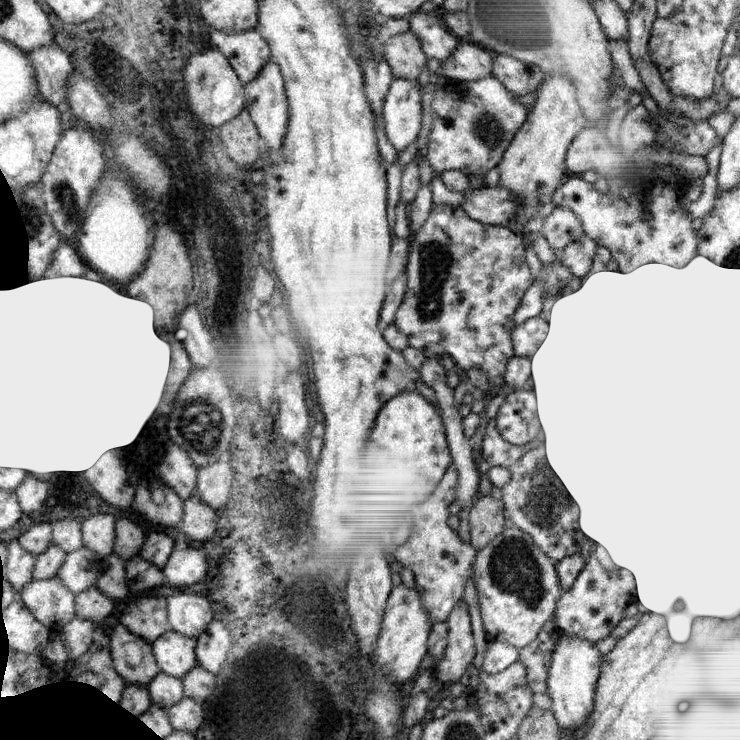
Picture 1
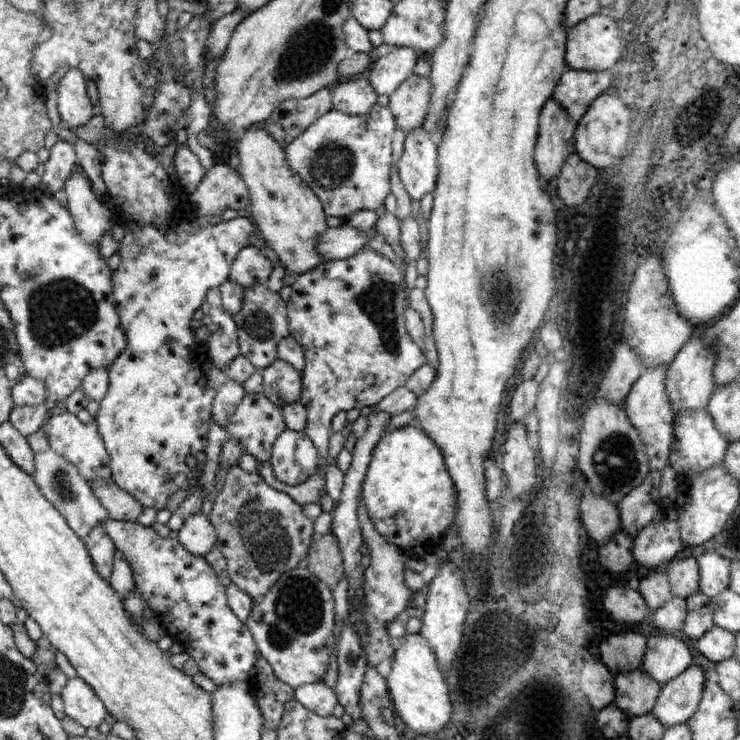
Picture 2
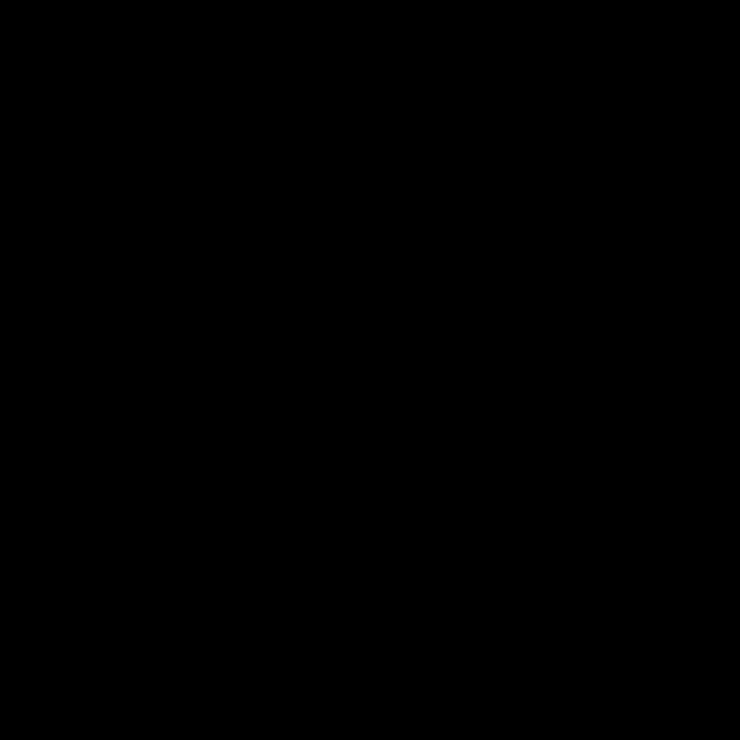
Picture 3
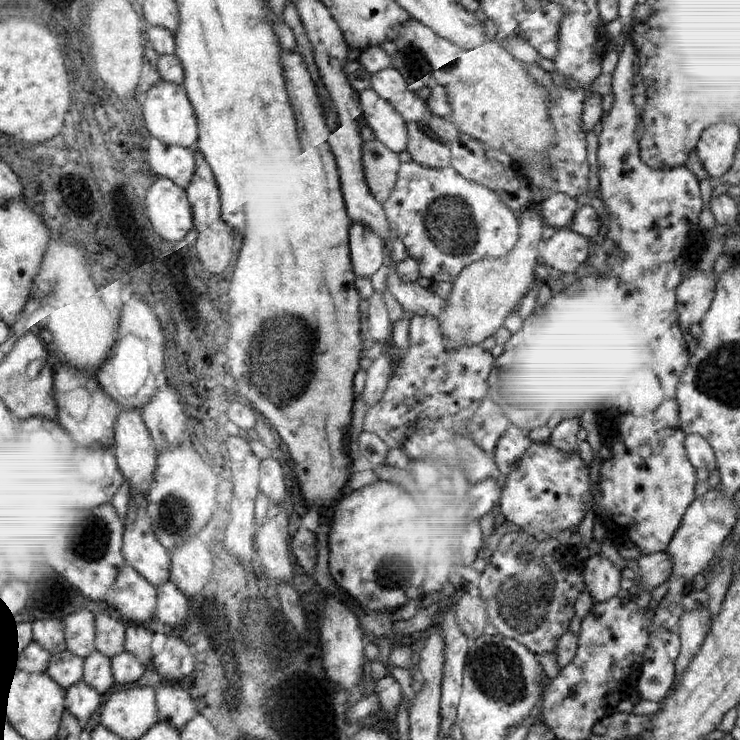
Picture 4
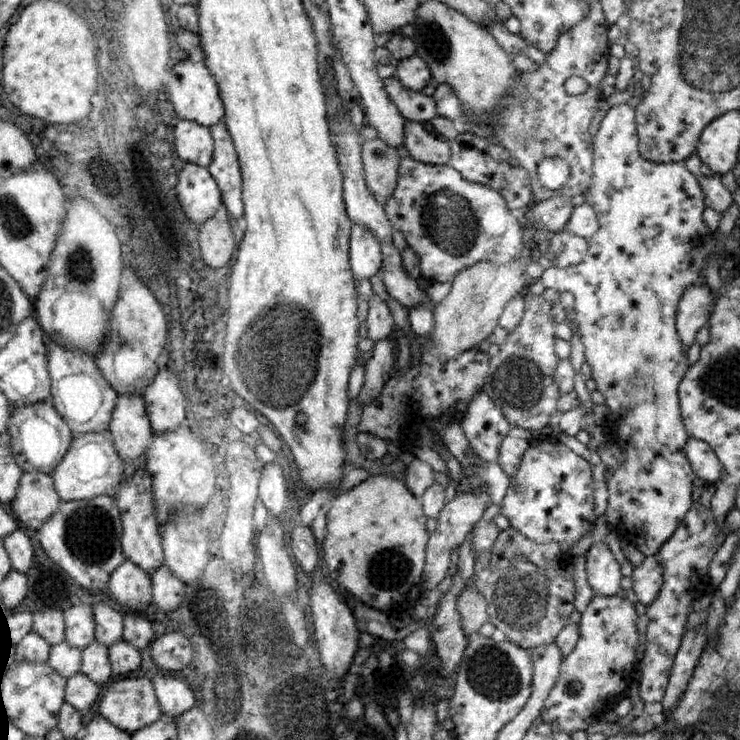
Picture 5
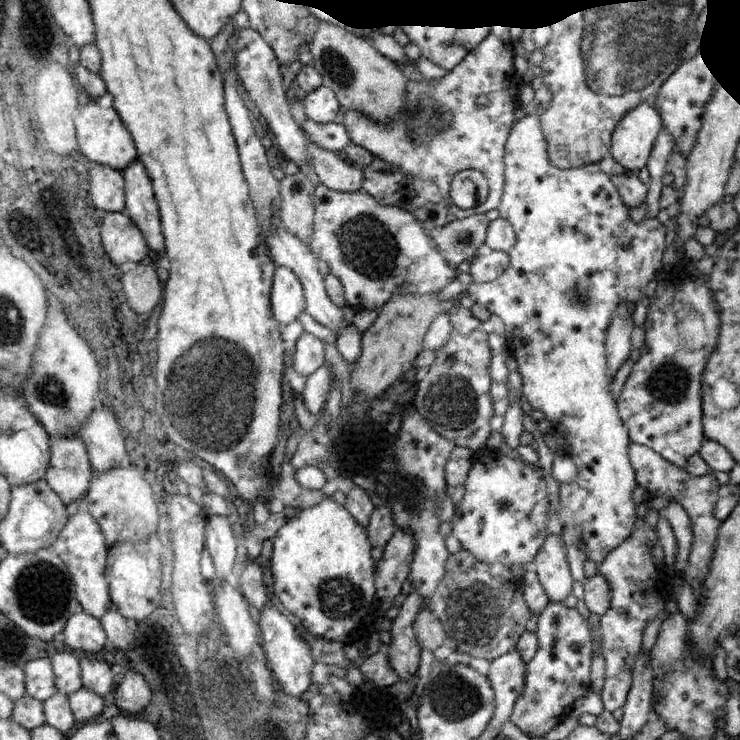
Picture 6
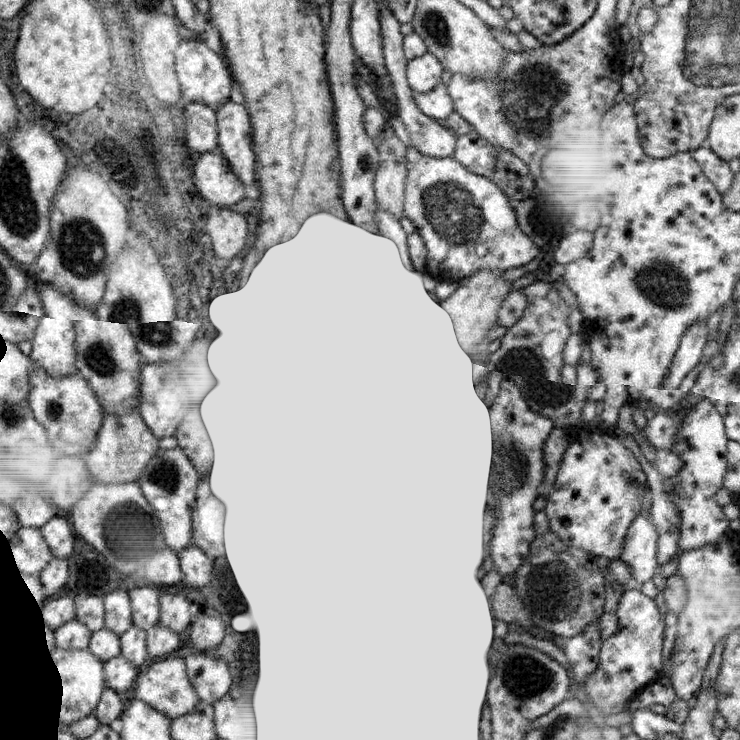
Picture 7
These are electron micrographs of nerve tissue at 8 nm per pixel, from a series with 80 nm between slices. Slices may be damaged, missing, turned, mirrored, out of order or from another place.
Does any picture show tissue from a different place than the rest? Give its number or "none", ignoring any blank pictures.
none

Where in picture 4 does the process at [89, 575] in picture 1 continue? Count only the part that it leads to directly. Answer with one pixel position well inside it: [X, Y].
[67, 669]

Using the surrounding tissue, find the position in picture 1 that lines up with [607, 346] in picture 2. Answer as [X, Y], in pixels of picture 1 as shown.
[208, 302]

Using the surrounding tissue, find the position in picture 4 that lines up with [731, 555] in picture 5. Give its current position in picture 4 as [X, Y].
[733, 554]

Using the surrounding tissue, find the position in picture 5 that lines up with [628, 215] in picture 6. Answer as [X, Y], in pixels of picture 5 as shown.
[710, 212]

